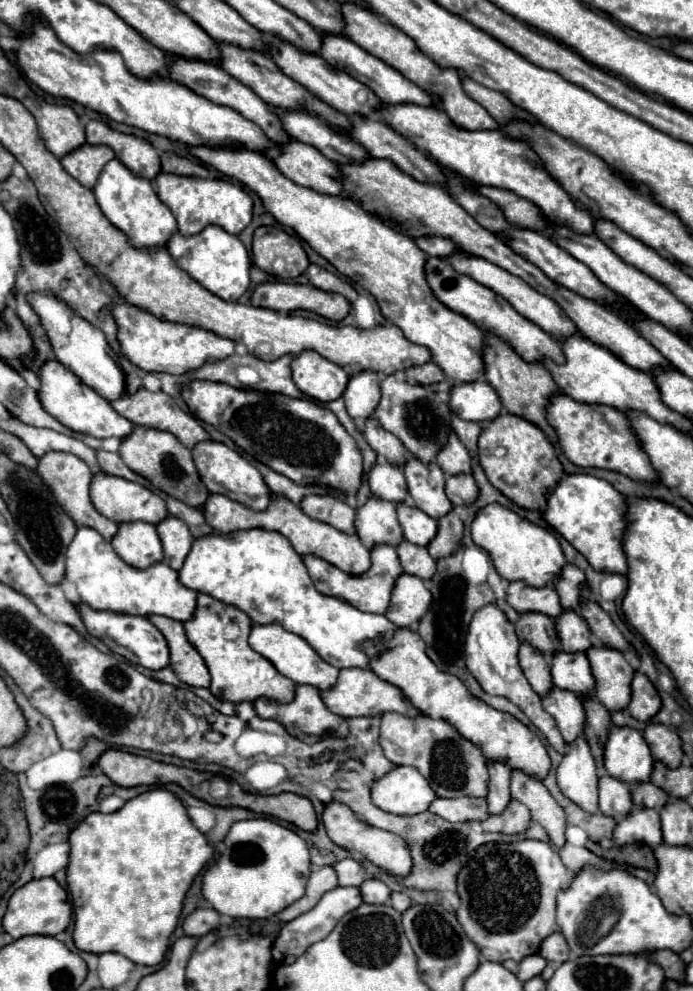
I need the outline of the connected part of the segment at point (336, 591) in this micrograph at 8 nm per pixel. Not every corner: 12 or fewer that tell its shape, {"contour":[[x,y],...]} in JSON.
{"contour":[[388,543],[370,551],[372,567],[348,575],[316,555],[302,555],[320,593],[366,613],[388,609],[402,573]]}

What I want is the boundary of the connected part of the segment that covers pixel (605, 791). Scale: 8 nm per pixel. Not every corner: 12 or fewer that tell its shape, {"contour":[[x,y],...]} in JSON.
{"contour":[[610,775],[598,779],[598,809],[624,817],[632,787]]}

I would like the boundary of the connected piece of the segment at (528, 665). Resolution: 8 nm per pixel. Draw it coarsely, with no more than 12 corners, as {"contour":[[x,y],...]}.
{"contour":[[522,643],[520,669],[530,687],[544,695],[552,689],[548,653]]}

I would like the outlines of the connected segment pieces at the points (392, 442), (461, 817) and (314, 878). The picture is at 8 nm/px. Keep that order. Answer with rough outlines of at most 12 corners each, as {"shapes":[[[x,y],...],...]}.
{"shapes":[[[376,417],[364,421],[364,437],[380,459],[402,465],[406,447]],[[436,797],[430,813],[446,821],[482,821],[482,797]],[[334,867],[310,875],[304,897],[276,915],[284,923],[296,919],[338,887]]]}

